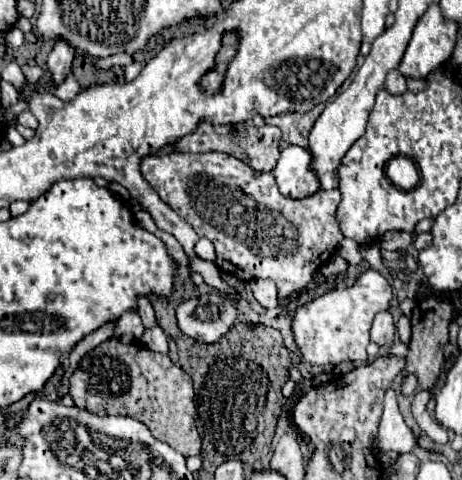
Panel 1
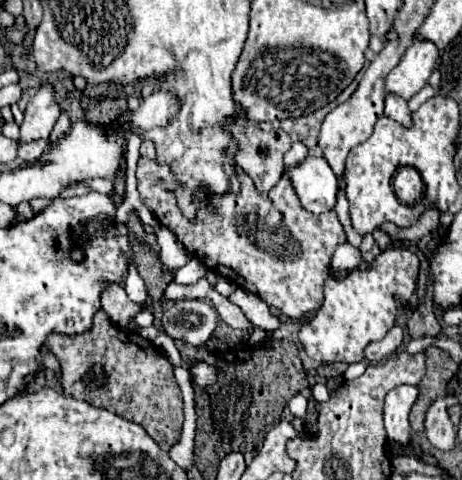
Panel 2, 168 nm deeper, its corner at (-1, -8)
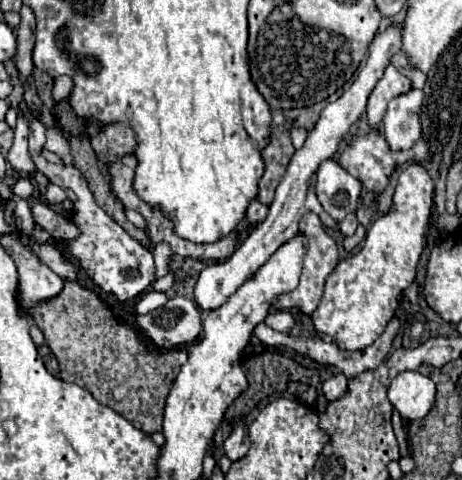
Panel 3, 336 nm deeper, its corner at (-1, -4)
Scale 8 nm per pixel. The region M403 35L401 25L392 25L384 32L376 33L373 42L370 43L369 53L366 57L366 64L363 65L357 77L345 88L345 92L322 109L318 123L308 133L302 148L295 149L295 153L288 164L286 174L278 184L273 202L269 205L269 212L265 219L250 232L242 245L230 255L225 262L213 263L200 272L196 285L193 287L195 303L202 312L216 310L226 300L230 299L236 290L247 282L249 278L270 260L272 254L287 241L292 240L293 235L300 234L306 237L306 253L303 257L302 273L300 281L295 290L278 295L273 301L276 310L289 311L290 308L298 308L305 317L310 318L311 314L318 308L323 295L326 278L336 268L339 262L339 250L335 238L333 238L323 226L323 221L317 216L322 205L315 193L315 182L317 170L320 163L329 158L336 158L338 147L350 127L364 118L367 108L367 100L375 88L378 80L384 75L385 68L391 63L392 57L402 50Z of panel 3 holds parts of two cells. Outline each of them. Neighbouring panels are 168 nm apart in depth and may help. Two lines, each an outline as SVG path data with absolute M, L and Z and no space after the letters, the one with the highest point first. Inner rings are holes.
M392 25L384 32L376 33L373 42L370 43L369 53L366 57L366 64L363 65L357 77L352 78L352 82L345 88L345 92L335 100L327 104L322 109L318 123L313 130L308 133L302 148L295 149L295 153L288 164L286 174L278 184L273 202L269 205L269 212L265 219L256 228L250 232L242 245L230 255L225 262L213 263L200 272L196 285L193 287L193 296L195 303L202 312L216 310L226 300L230 299L236 290L247 282L249 278L270 260L272 254L287 241L292 240L293 235L299 233L300 219L309 212L318 214L322 205L315 193L315 182L317 170L320 163L329 158L336 158L338 147L344 136L350 130L350 127L364 118L367 108L367 100L375 88L378 80L384 75L385 68L391 63L392 57L402 50L403 35L401 25Z
M313 212L307 213L300 219L299 234L307 239L300 281L295 290L278 295L273 301L273 306L276 310L289 311L290 308L298 308L305 317L310 318L311 314L318 308L323 295L326 278L339 262L339 250L335 238L326 232L324 228L323 221Z

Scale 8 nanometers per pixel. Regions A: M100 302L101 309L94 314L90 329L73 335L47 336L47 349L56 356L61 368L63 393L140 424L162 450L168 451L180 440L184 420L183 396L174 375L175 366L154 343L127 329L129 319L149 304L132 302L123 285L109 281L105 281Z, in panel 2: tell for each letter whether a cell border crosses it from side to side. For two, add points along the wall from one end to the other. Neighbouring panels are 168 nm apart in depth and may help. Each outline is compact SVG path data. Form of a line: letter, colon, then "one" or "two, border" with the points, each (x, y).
A: two, border (100, 309), (115, 324), (126, 329)

